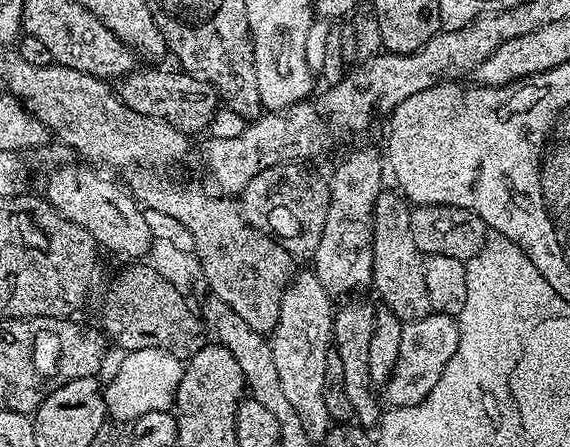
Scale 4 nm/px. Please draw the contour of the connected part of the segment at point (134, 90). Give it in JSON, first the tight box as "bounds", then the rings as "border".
{"bounds":[115,69,219,135],"border":[[[145,69],[125,74],[116,78],[115,92],[117,98],[131,111],[139,111],[139,115],[151,115],[151,119],[163,119],[163,123],[171,123],[181,133],[194,135],[209,125],[209,120],[219,109],[219,98],[216,91],[203,79],[193,77],[184,71],[168,73],[165,69]]]}

